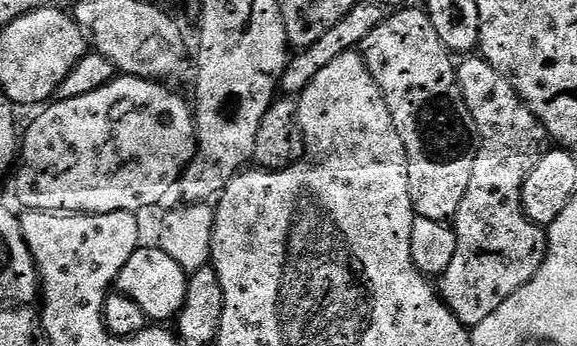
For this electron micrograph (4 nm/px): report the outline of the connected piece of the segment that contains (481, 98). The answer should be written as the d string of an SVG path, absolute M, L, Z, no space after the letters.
M466 57L458 65L457 81L461 83L467 108L471 108L480 142L477 147L475 172L471 176L471 184L467 184L466 202L457 209L455 257L436 279L435 289L450 312L464 326L472 328L479 324L479 320L487 320L487 316L491 316L491 312L495 312L495 308L499 308L499 304L503 304L503 300L511 296L511 292L519 292L519 288L523 288L523 284L527 284L531 276L539 272L545 255L549 253L546 231L526 216L521 191L531 168L539 164L547 149L547 135L544 124L533 115L531 108L518 96L514 86L484 58Z

